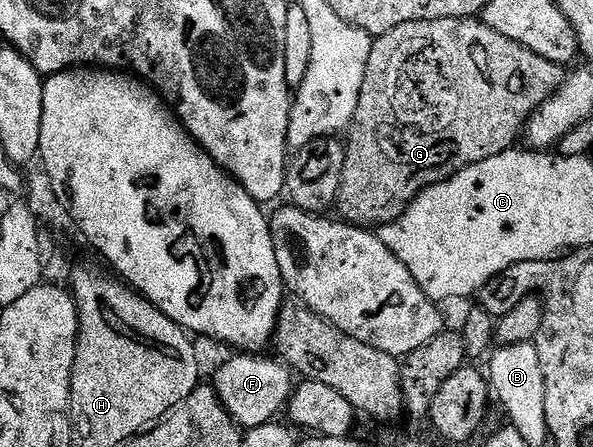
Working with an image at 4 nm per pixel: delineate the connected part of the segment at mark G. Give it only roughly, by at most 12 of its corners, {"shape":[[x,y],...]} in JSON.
{"shape":[[477,17],[376,36],[335,211],[394,223],[566,82]]}

